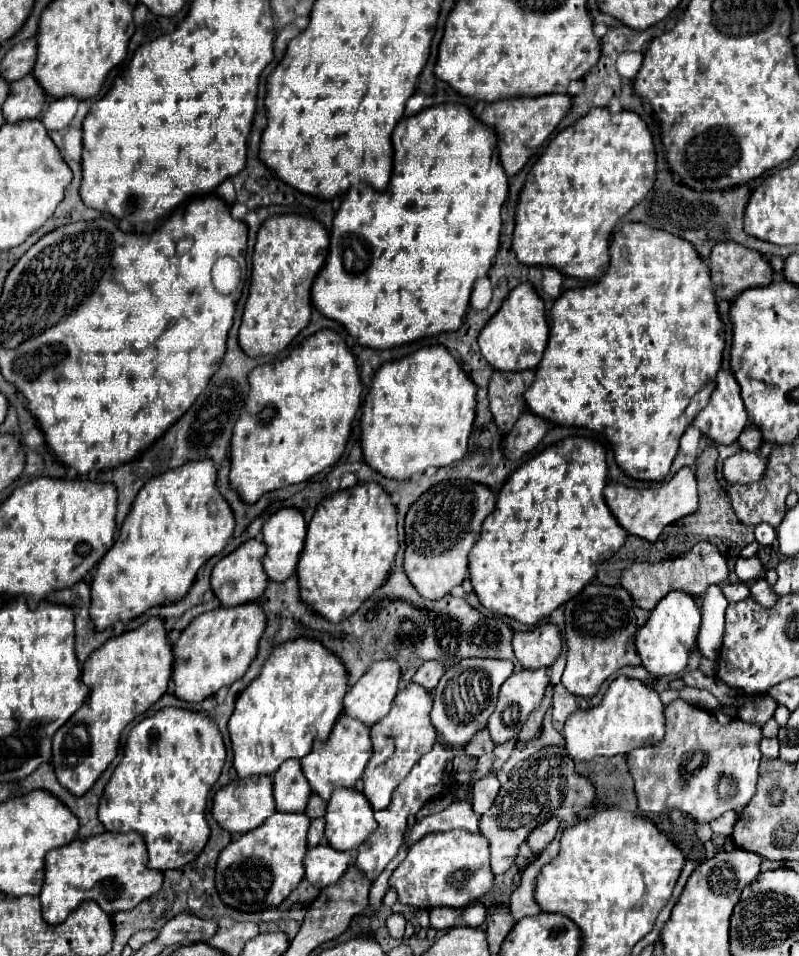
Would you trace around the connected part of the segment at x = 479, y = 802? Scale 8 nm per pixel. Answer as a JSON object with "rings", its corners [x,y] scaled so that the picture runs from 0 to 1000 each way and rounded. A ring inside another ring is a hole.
{"rings":[[[618,809],[598,815],[593,819],[593,825],[591,825],[591,844],[598,853],[606,853],[606,848],[611,848],[623,832],[623,825],[626,825],[626,817],[621,815]]]}

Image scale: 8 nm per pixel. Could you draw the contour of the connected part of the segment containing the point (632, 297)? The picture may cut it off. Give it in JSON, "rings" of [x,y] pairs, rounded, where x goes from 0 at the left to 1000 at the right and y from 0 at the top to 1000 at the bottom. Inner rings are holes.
{"rings":[[[781,233],[766,248],[763,281],[758,283],[758,288],[746,298],[706,304],[693,315],[693,319],[683,325],[683,334],[688,338],[688,357],[681,367],[681,373],[673,382],[671,401],[666,401],[666,409],[661,409],[661,428],[666,428],[671,434],[678,434],[683,440],[691,440],[698,445],[733,447],[733,449],[741,449],[748,453],[756,451],[756,455],[761,457],[761,461],[768,470],[771,484],[776,486],[776,491],[783,497],[788,497],[793,501],[804,501],[804,503],[831,503],[839,493],[839,486],[849,474],[854,453],[859,451],[861,445],[866,445],[869,436],[886,424],[886,417],[896,405],[896,390],[901,388],[904,369],[909,363],[909,344],[906,344],[906,338],[899,327],[899,317],[896,317],[896,309],[891,302],[891,290],[889,290],[886,275],[876,269],[871,258],[866,258],[866,254],[861,254],[859,250],[854,250],[849,246],[841,246],[841,244],[834,244],[826,240],[816,240],[806,233]],[[781,258],[786,260],[783,269],[778,265]]]}

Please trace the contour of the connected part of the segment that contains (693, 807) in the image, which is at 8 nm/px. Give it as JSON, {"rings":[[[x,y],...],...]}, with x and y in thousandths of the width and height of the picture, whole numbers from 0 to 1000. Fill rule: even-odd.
{"rings":[[[846,731],[834,740],[834,771],[824,779],[798,781],[786,788],[786,806],[793,815],[793,829],[798,836],[798,846],[804,850],[829,850],[834,846],[849,846],[866,853],[874,861],[889,861],[904,855],[909,848],[921,848],[924,853],[946,832],[951,813],[951,775],[954,765],[946,756],[934,756],[919,752],[901,758],[894,746]],[[879,786],[881,798],[876,804],[866,806],[861,815],[854,813],[856,796]],[[911,815],[911,817],[899,817]],[[901,823],[909,829],[901,832]]]}

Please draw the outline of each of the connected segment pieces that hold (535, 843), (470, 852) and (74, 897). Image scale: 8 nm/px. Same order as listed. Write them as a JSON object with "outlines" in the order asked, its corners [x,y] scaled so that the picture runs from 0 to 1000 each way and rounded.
{"outlines":[[[[688,857],[686,861],[678,861],[676,865],[671,865],[671,869],[666,869],[666,873],[661,876],[661,886],[671,892],[671,894],[676,894],[678,890],[681,890],[681,886],[696,876],[696,871],[698,871],[698,867],[701,867],[701,859],[698,857]]],[[[563,869],[538,871],[521,880],[508,899],[493,909],[488,926],[496,928],[498,942],[511,949],[541,951],[546,947],[581,949],[591,942],[616,938],[621,932],[621,915],[613,907],[613,884],[603,871]]],[[[170,869],[128,871],[65,888],[58,894],[58,917],[50,934],[58,965],[78,965],[103,942],[115,940],[140,957],[168,951],[175,942],[195,936],[205,926],[205,913],[188,909],[183,882]]]]}

